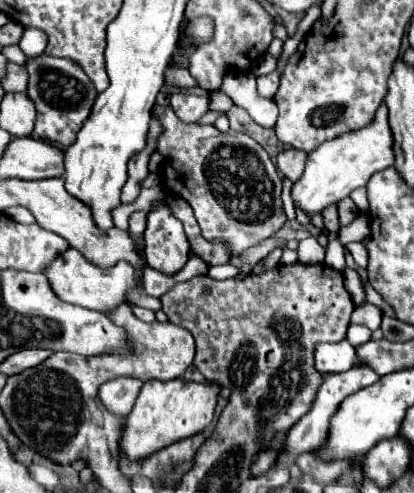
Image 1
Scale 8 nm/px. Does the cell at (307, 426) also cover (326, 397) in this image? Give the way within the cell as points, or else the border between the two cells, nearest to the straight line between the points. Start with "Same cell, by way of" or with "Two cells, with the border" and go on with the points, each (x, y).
Same cell, by way of (317, 413)

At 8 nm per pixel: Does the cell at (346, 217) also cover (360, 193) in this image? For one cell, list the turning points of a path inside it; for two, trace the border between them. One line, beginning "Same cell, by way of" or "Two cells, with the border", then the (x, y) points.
Two cells, with the border (349, 197), (351, 200), (353, 200), (355, 206), (357, 206), (361, 214)

